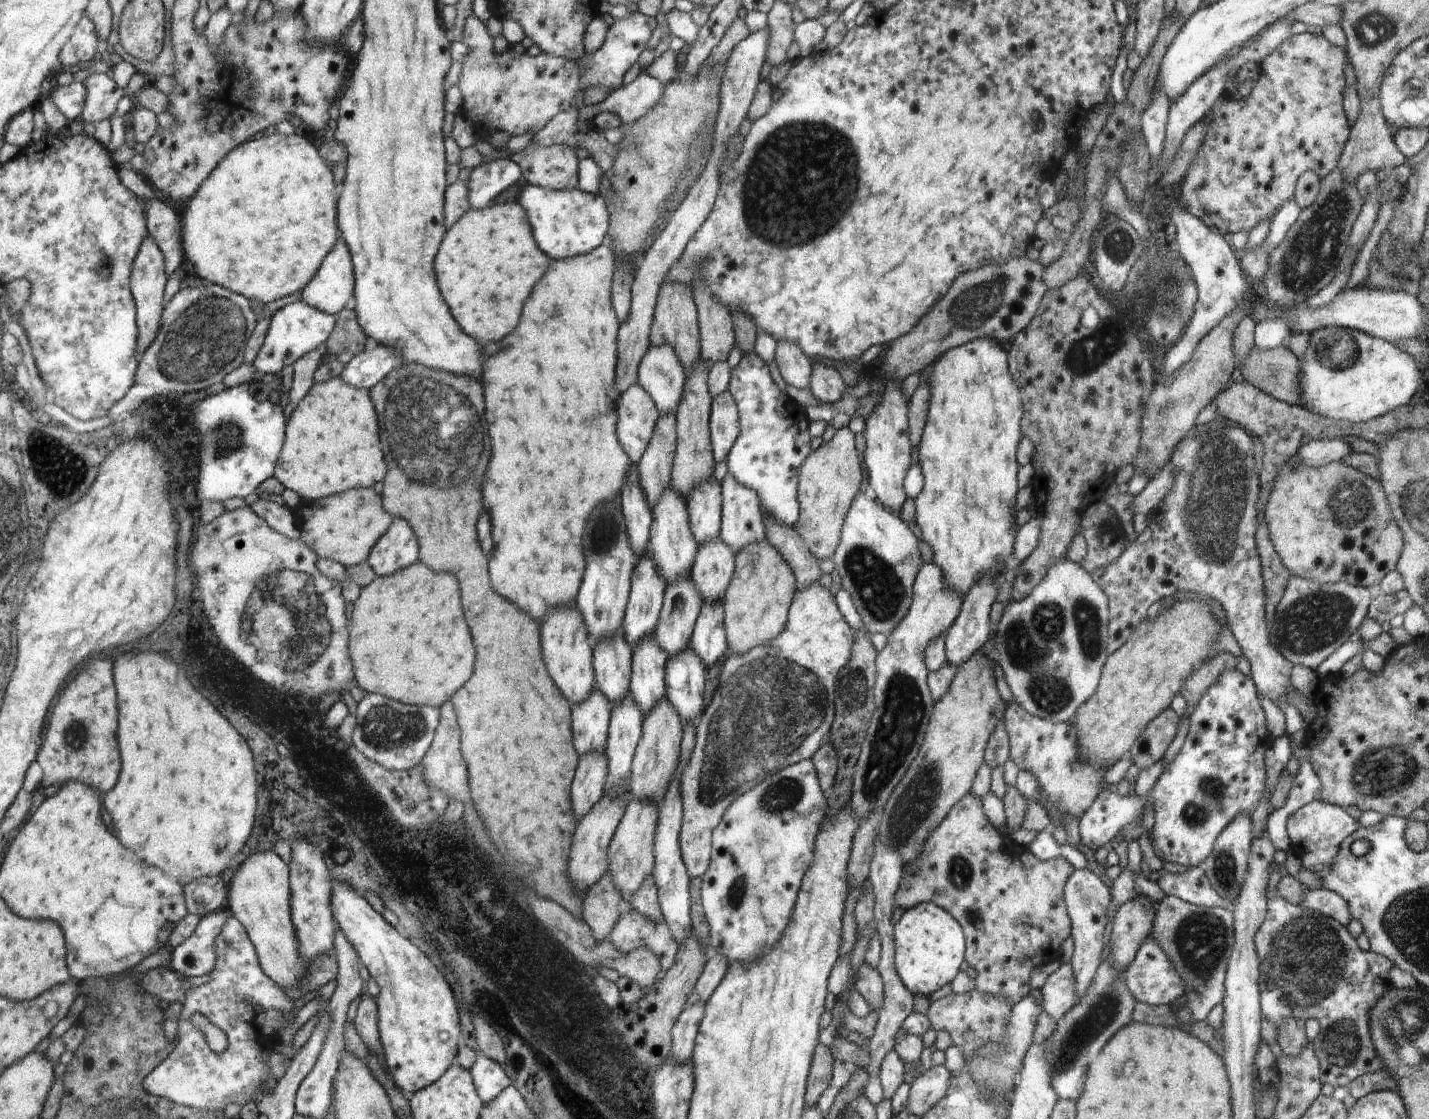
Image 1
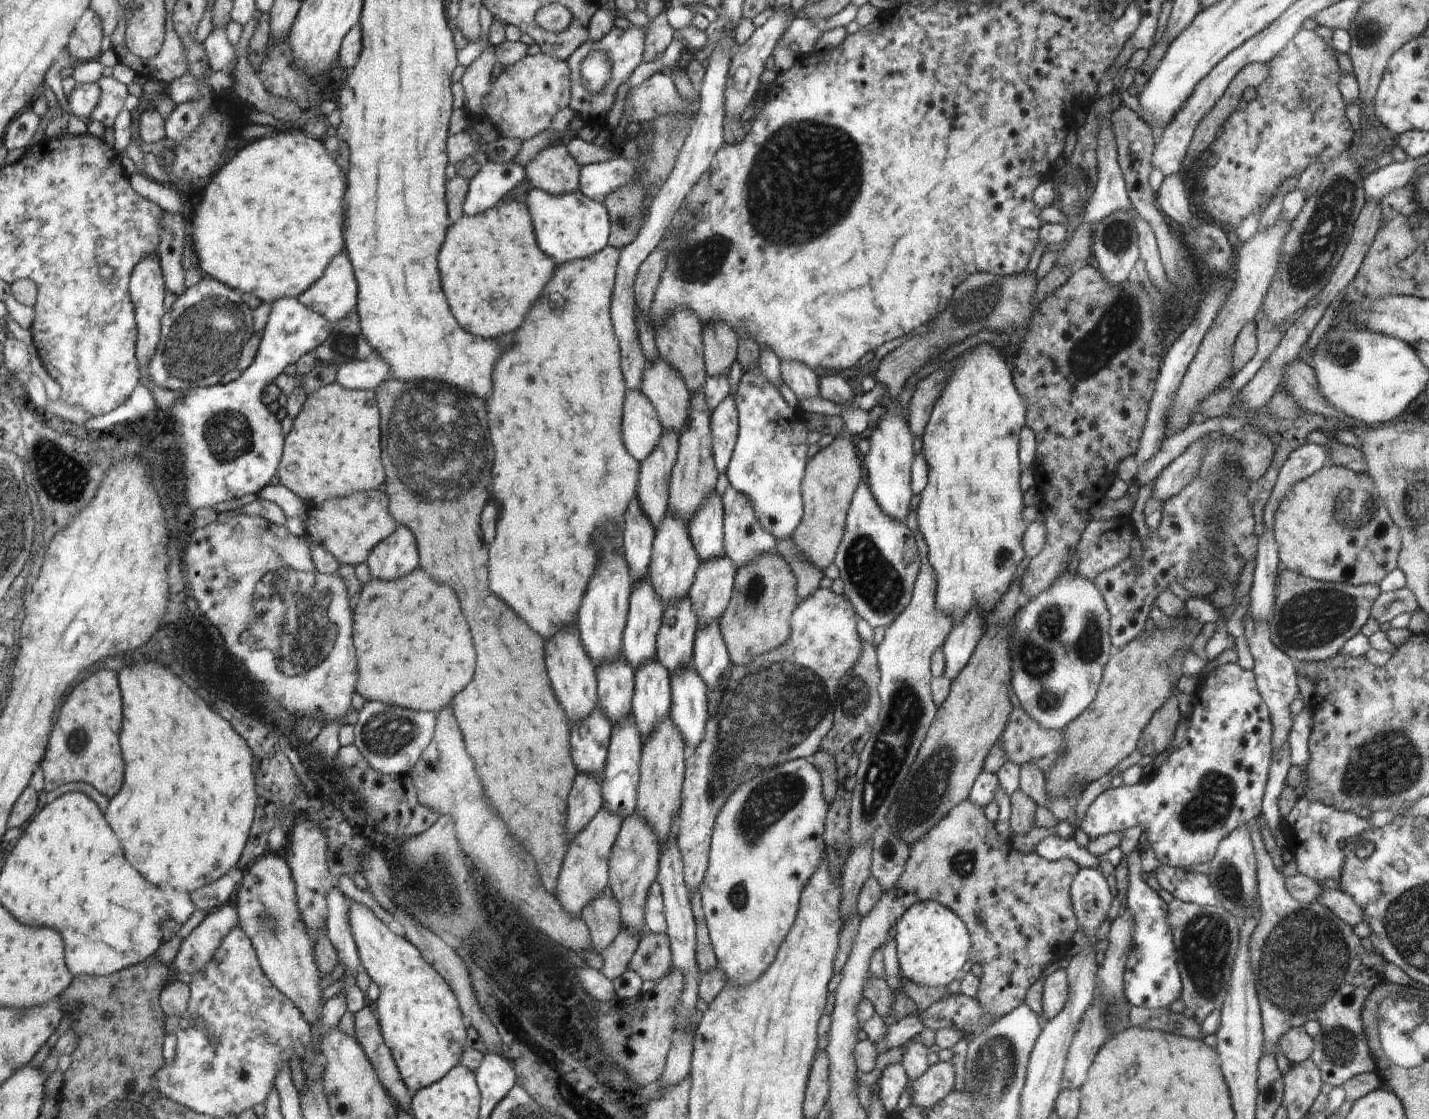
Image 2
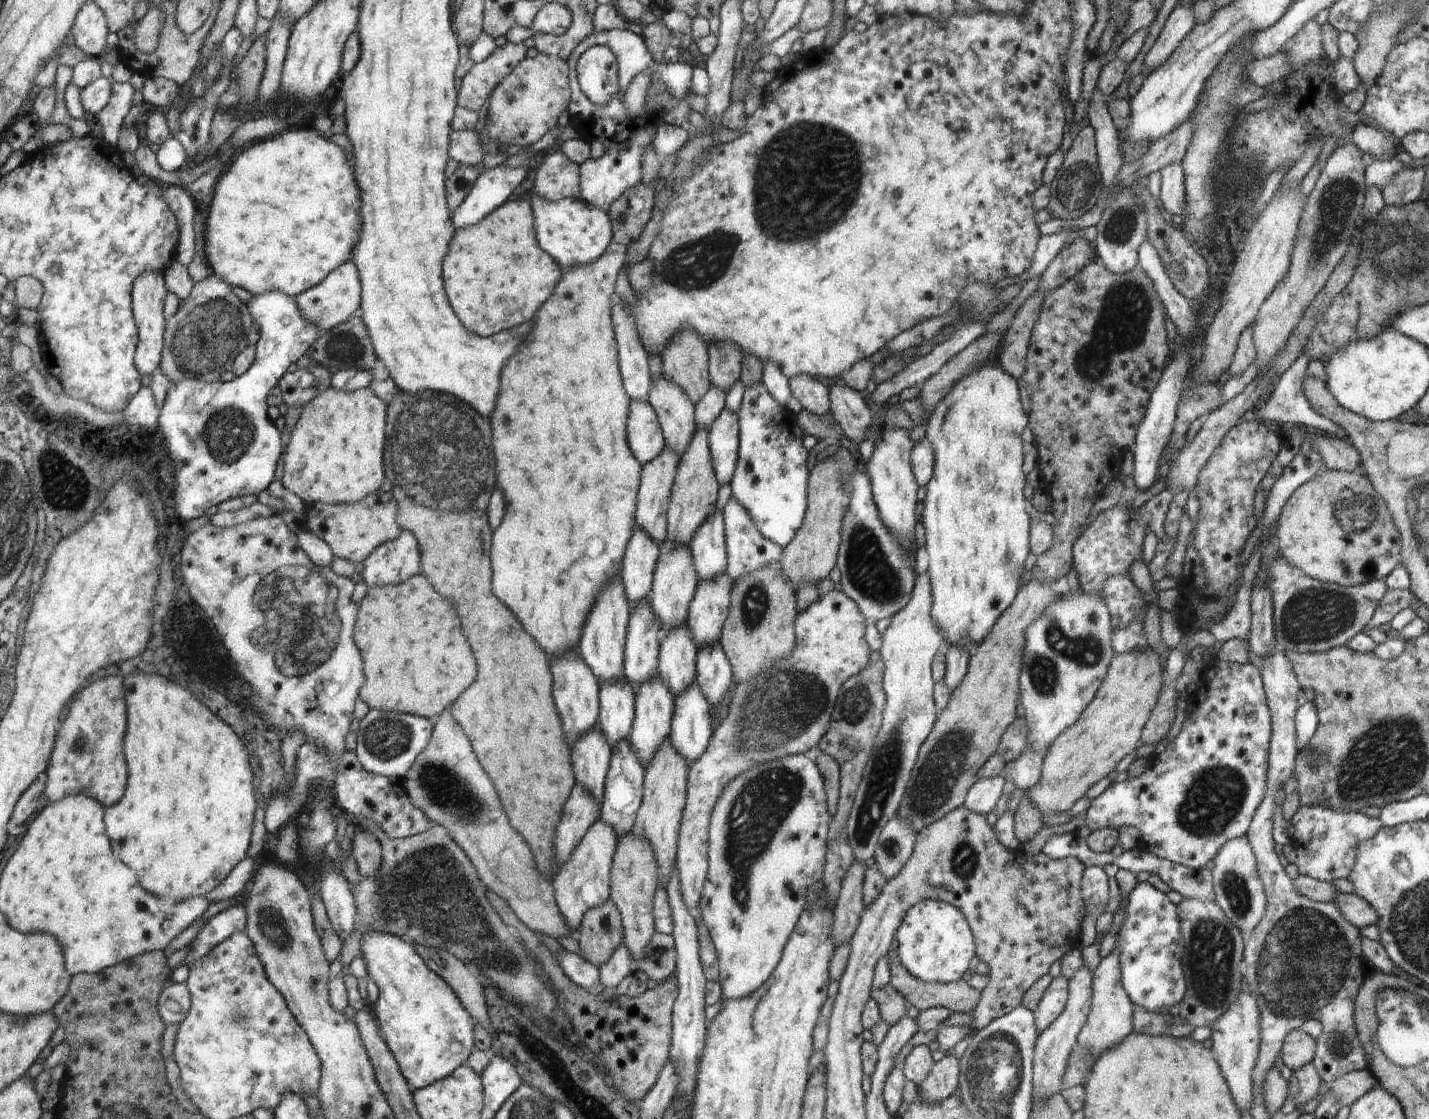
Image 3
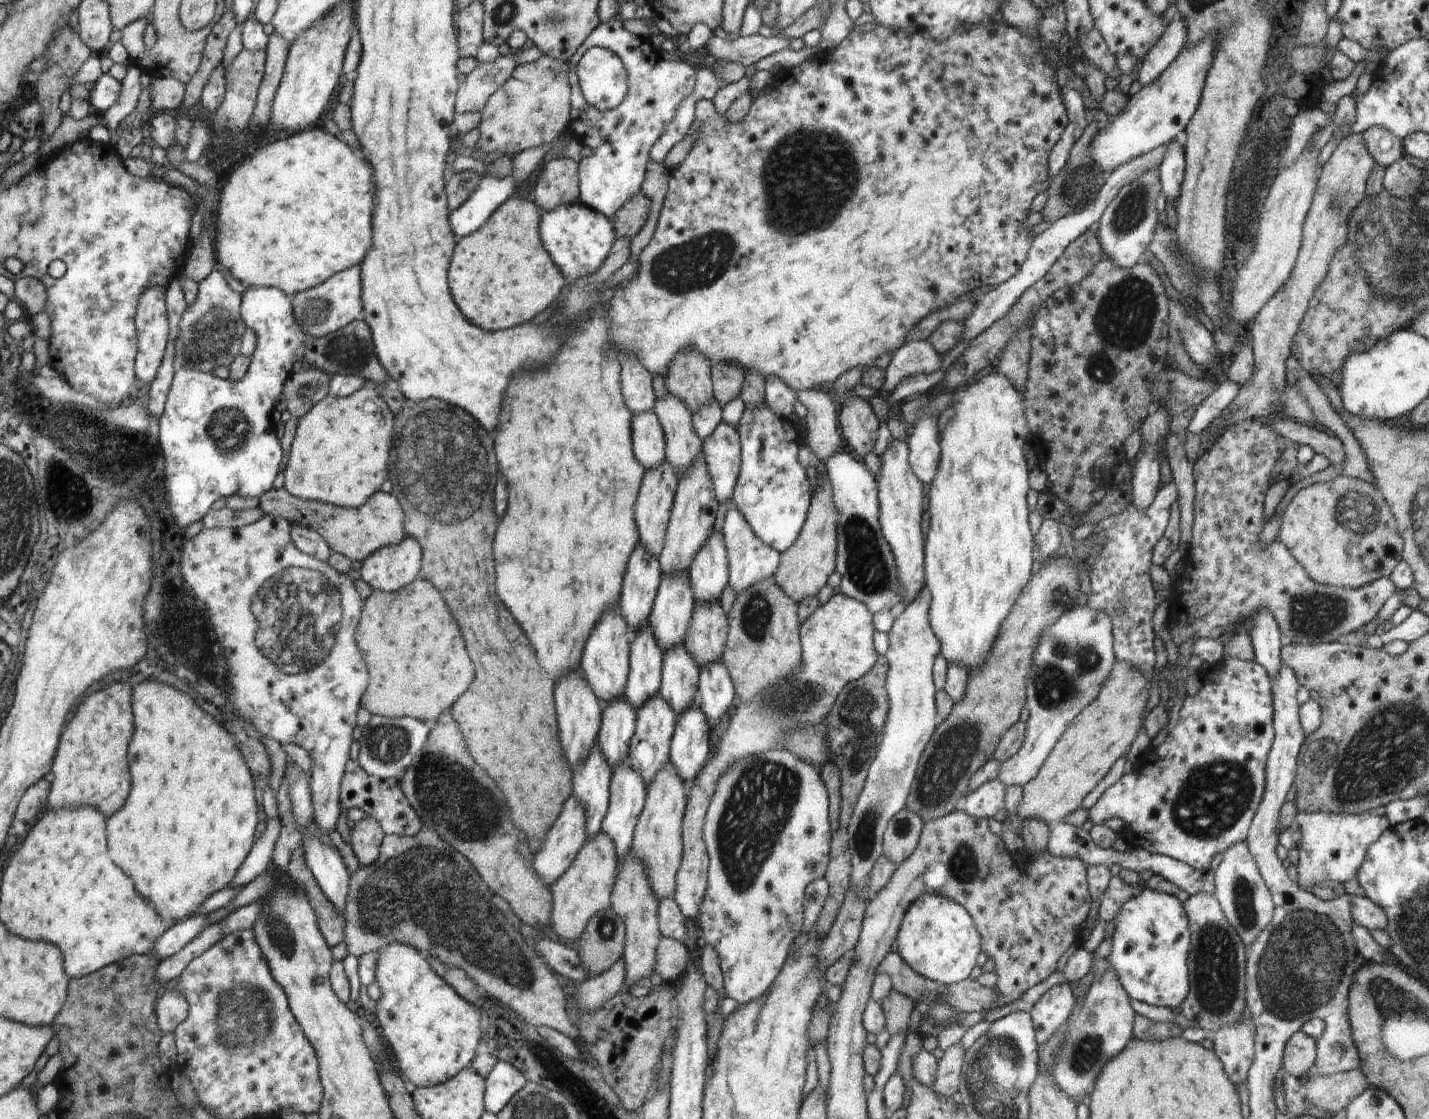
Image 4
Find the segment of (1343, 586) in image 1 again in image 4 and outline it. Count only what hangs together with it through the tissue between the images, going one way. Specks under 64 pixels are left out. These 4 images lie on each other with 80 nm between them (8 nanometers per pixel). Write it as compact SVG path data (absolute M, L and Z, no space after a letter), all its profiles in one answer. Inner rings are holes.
M1243 420L1228 426L1210 450L1193 464L1195 497L1189 560L1180 579L1173 583L1168 600L1167 623L1170 624L1170 635L1177 647L1189 638L1218 639L1226 626L1240 617L1252 618L1262 607L1268 607L1272 611L1279 626L1282 645L1341 642L1362 630L1377 616L1386 600L1397 592L1396 585L1389 577L1379 578L1357 589L1321 585L1306 574L1302 565L1278 538L1263 550L1259 548L1258 534L1264 525L1264 498L1272 486L1272 469L1287 444L1288 440L1281 437L1268 421Z

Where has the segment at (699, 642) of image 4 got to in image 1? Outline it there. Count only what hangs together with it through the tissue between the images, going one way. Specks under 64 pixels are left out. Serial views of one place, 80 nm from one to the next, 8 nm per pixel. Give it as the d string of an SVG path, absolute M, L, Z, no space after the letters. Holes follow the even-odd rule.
M720 537L699 544L690 576L704 601L720 599L723 602L735 572L735 553Z

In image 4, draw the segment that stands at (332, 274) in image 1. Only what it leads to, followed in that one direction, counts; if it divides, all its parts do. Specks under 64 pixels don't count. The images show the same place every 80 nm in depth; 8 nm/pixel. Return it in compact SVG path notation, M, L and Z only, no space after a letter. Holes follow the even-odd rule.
M356 265L331 276L326 282L303 290L292 296L292 308L296 324L312 338L323 337L346 327L363 310L363 273Z

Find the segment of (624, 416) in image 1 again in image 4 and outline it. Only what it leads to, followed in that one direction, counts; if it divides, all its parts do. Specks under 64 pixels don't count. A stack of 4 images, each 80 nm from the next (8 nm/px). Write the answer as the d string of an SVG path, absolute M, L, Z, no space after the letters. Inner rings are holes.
M652 411L635 413L632 420L634 453L646 470L666 462L666 436L659 417Z

